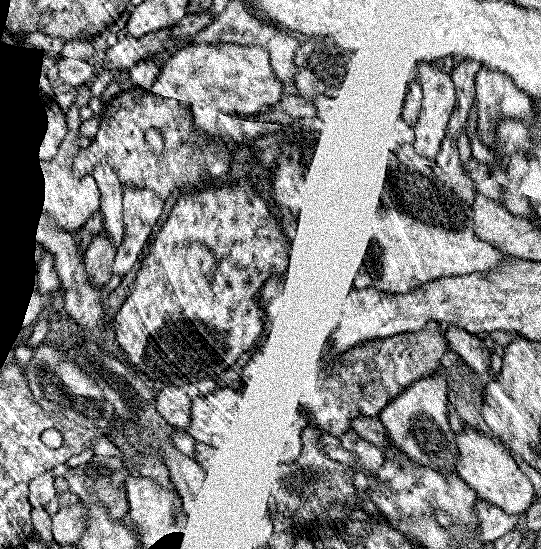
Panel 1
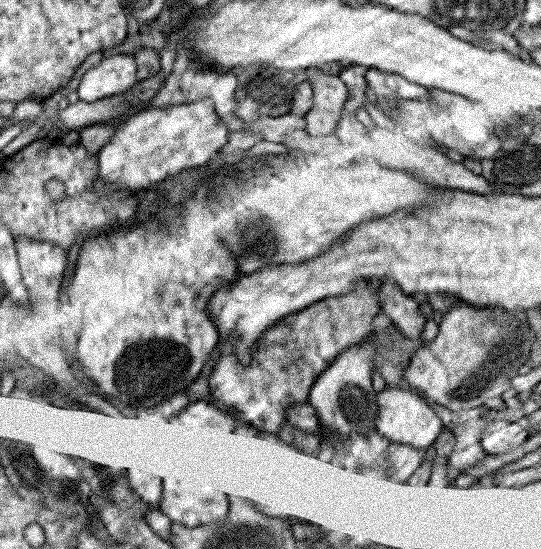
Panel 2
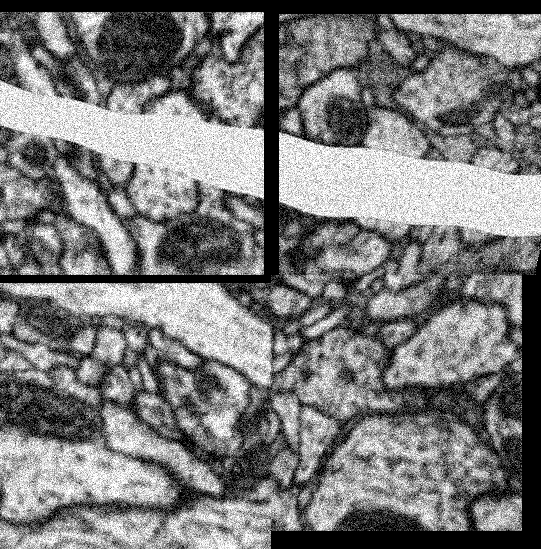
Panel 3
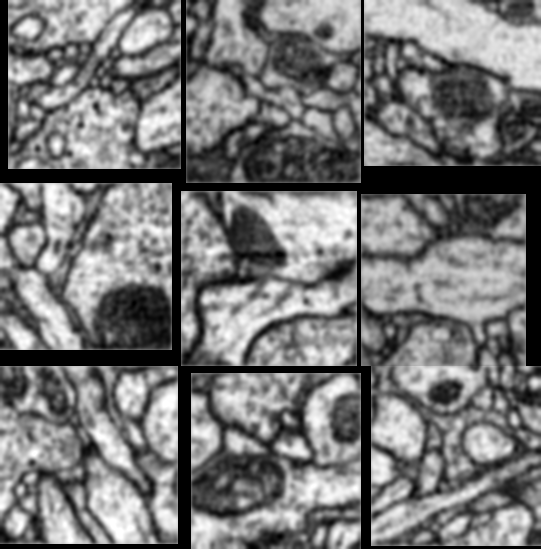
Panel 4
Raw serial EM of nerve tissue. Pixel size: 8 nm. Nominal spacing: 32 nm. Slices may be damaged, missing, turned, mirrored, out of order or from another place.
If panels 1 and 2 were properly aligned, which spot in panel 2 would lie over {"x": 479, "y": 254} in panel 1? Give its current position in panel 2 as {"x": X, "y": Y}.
{"x": 396, "y": 187}

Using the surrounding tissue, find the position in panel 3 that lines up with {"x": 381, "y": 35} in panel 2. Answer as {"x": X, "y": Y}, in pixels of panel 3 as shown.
{"x": 172, "y": 297}

